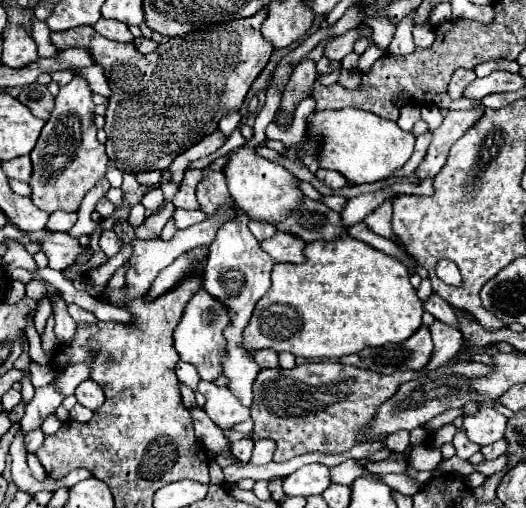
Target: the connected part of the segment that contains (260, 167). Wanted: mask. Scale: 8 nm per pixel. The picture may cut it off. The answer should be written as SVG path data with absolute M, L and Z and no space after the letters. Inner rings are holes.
M236 149L230 157L226 169L226 183L228 191L234 197L234 201L248 213L250 219L266 221L266 223L280 223L288 213L296 211L296 205L302 205L306 195L300 191L300 179L286 171L282 165L276 165L268 159L262 159L254 153L254 149Z

